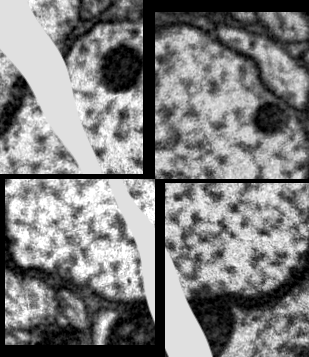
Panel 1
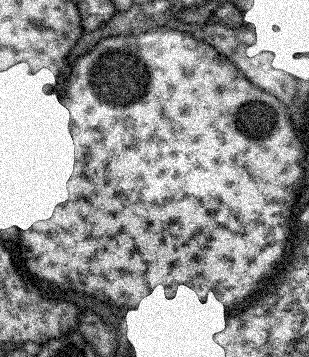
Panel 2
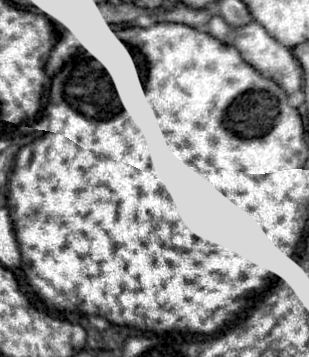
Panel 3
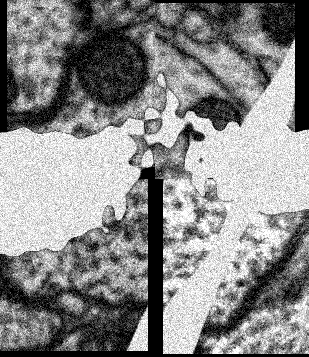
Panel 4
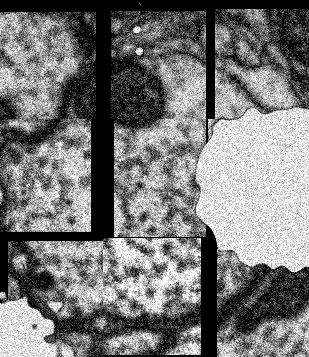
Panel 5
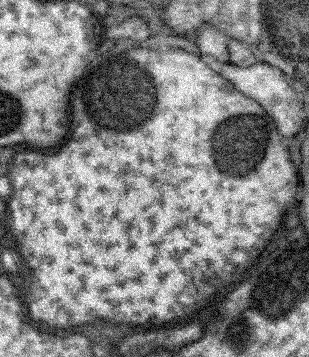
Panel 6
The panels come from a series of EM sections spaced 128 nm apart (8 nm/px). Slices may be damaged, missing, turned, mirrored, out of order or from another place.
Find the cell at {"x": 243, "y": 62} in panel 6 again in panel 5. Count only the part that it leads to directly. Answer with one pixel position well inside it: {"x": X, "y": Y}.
{"x": 244, "y": 51}

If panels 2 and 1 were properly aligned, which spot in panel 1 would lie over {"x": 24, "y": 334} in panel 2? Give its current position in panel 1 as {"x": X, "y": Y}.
{"x": 17, "y": 327}

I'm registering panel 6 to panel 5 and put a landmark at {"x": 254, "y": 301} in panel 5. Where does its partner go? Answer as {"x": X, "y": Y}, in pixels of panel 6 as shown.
{"x": 244, "y": 296}

